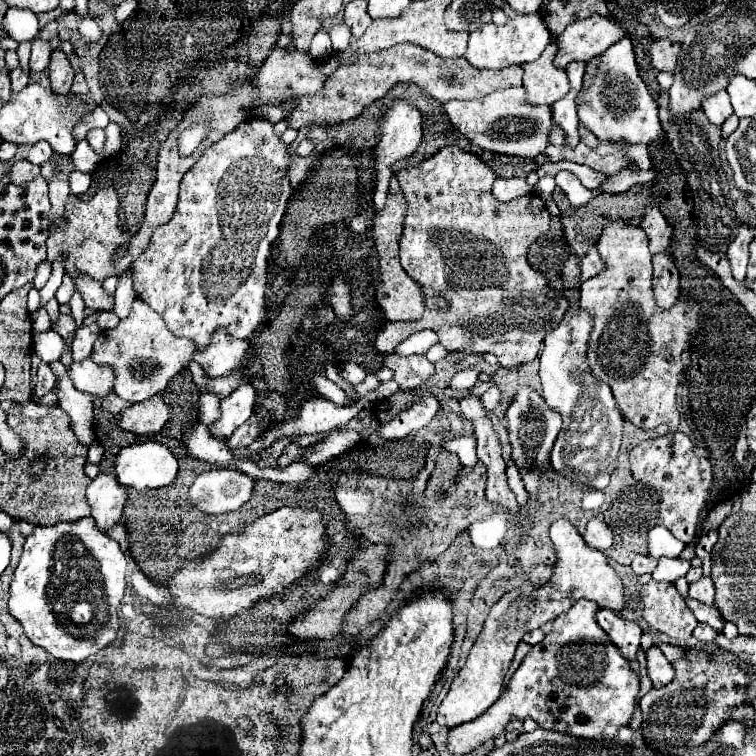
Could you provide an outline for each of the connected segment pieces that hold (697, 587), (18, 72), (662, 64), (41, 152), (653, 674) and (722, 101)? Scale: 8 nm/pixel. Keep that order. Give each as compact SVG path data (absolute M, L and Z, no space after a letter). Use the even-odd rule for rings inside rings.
M701 578L699 582L689 584L689 596L703 602L703 604L713 604L715 602L715 588L711 578Z
M15 68L9 74L9 78L11 78L11 92L19 92L21 88L25 88L29 84L29 74L23 72L21 68Z
M657 40L657 42L651 46L653 66L655 66L659 72L661 72L661 70L673 72L673 70L675 70L675 64L677 64L677 58L679 58L679 50L681 50L681 44L677 44L677 42Z
M45 140L33 144L31 150L29 150L29 154L27 154L27 160L33 162L33 164L41 164L41 162L45 162L49 158L51 158L51 146Z
M651 646L647 650L647 674L653 682L653 688L663 688L675 678L671 662L663 656L663 652L657 646Z
M721 90L715 96L709 96L709 100L703 102L703 112L705 112L705 116L709 118L711 124L721 126L733 114L733 106L729 102L729 94L725 90Z

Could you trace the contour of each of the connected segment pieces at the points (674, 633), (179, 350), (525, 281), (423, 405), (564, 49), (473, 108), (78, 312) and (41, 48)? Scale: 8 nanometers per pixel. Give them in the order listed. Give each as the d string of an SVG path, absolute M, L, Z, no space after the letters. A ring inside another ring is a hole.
M652 579L642 586L639 598L643 620L653 630L679 640L691 636L697 620L674 584Z
M135 300L129 318L121 320L117 328L107 330L107 334L101 332L93 346L91 358L99 366L107 364L115 370L113 394L135 404L163 392L169 380L173 380L185 368L193 352L195 346L189 342L189 338L173 336L157 312L153 312L143 300Z
M457 144L441 148L437 154L433 154L419 166L399 170L397 180L407 202L403 236L399 243L400 262L405 272L425 292L425 312L421 320L387 322L387 326L381 326L375 338L375 348L381 354L393 352L413 332L429 328L437 332L439 344L449 352L451 350L467 350L473 354L491 352L505 368L515 368L535 360L545 334L551 332L557 326L557 322L561 322L569 306L569 300L563 294L563 286L561 290L551 288L547 278L529 264L531 244L535 244L549 230L551 216L545 208L545 202L535 194L515 198L511 202L481 198L493 196L491 188L497 176L485 162L481 162L479 156L461 150ZM439 292L451 302L451 308L447 312L439 312L433 306L433 296Z
M423 396L419 402L411 404L409 408L400 413L399 419L395 418L395 420L379 426L375 430L375 434L381 434L387 440L403 438L403 436L427 426L433 420L437 408L439 408L439 402L433 396Z
M591 14L589 18L569 24L565 32L555 38L559 46L555 64L565 68L573 60L589 62L591 58L605 52L613 42L621 40L625 34L625 28L615 18Z
M523 88L497 90L481 100L451 100L445 104L445 112L451 124L475 146L489 152L535 158L543 154L549 144L549 132L553 126L551 106L535 106L525 98Z
M75 292L75 294L71 296L71 300L69 300L69 308L71 308L73 316L75 316L75 322L81 326L81 322L83 322L85 316L87 316L87 312L85 312L85 302L83 302L83 298L81 298L79 292Z
M35 38L33 42L33 50L31 50L31 70L33 72L43 72L49 66L49 58L51 58L51 44L47 40Z

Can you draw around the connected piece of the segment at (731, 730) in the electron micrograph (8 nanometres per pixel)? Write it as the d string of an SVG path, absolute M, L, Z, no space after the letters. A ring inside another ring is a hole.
M731 722L731 724L723 726L717 736L725 744L731 744L735 748L741 748L743 746L743 740L745 740L745 726L741 726L739 722Z

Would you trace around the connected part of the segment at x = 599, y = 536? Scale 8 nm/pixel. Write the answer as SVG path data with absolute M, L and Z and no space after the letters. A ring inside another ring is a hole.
M595 516L587 528L585 528L585 534L583 534L583 540L591 546L591 548L597 548L597 550L607 550L615 538L613 538L613 530L603 522L601 516Z

